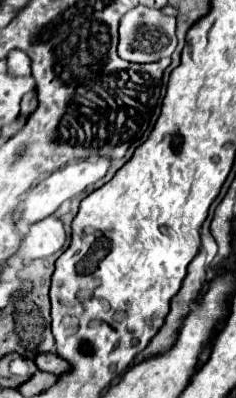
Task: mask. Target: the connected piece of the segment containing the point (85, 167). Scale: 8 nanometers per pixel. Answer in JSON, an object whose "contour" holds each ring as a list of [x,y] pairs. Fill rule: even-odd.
{"contour":[[[89,157],[89,159],[83,159],[83,161],[77,161],[77,163],[69,163],[57,171],[53,171],[47,179],[43,179],[39,185],[35,185],[29,195],[25,197],[23,201],[23,213],[21,217],[25,217],[25,221],[29,223],[35,223],[35,221],[41,221],[45,217],[49,217],[51,213],[55,213],[59,209],[59,205],[79,193],[83,193],[89,185],[97,183],[99,179],[105,177],[109,169],[109,157]]]}

